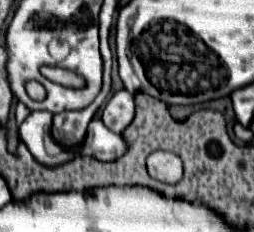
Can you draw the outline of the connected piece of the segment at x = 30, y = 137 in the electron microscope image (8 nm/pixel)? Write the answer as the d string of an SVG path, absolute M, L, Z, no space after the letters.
M31 111L29 117L21 123L19 135L21 135L23 143L27 145L27 149L31 151L31 155L39 163L49 165L49 155L47 155L45 145L43 145L43 131L45 131L45 127L49 127L49 113L45 113L45 111Z

